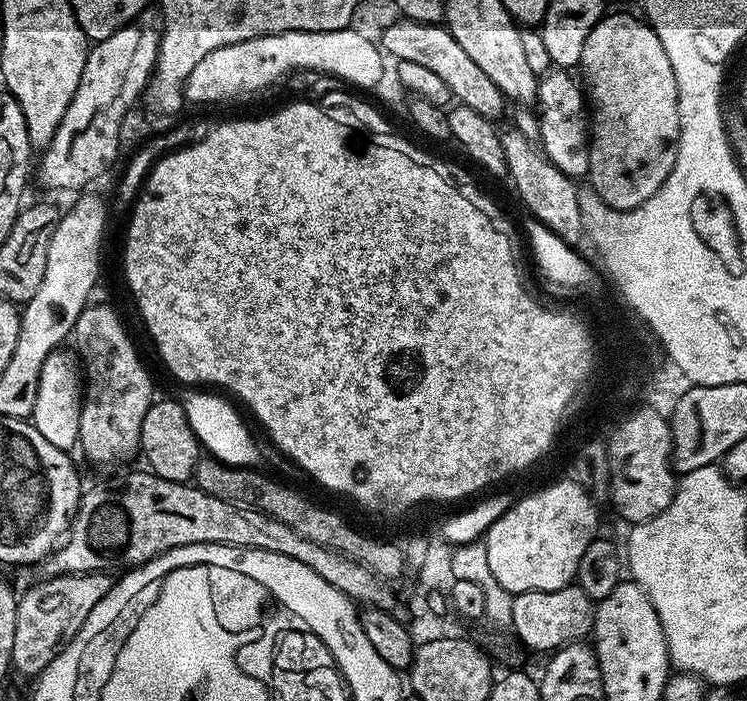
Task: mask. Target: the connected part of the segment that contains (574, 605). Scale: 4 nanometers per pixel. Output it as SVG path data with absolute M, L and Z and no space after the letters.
M579 586L545 592L517 592L512 598L510 628L516 631L515 639L543 654L551 654L566 644L583 641L591 633L593 619L594 602Z

